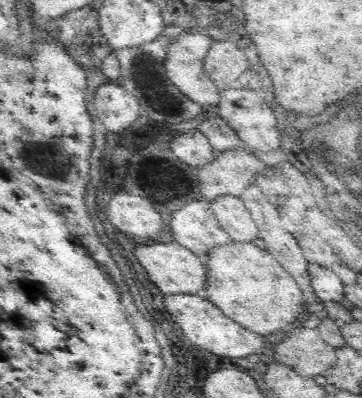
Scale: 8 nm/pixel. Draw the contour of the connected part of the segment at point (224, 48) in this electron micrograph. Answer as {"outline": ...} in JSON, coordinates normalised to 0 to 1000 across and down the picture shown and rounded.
{"outline":[[[588,103],[561,153],[564,178],[608,229],[649,219],[666,186],[693,173],[674,128],[649,108]]]}

